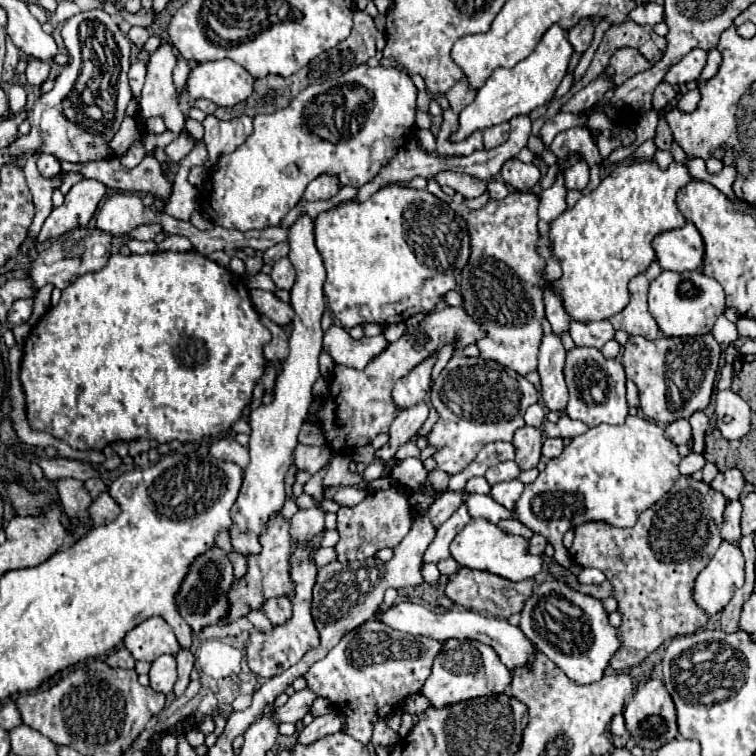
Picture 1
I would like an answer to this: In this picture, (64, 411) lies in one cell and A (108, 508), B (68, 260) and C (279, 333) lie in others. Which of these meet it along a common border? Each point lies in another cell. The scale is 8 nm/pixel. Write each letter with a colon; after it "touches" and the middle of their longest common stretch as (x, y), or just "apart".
A: apart
B: touches (89, 272)
C: touches (269, 338)

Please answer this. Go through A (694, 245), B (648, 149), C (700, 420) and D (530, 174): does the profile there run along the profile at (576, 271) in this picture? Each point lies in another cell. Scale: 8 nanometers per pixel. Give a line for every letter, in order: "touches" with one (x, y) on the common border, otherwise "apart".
A: touches (663, 232)
B: touches (641, 159)
C: apart
D: apart

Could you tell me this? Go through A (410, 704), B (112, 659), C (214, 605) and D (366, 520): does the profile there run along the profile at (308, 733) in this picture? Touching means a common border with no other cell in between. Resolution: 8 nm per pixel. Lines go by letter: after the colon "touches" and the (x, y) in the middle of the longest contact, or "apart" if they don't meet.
A: apart
B: apart
C: apart
D: apart

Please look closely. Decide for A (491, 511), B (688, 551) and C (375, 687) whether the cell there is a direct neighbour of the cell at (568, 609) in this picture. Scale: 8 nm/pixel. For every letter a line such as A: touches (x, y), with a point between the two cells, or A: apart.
A: apart
B: touches (616, 649)
C: apart

